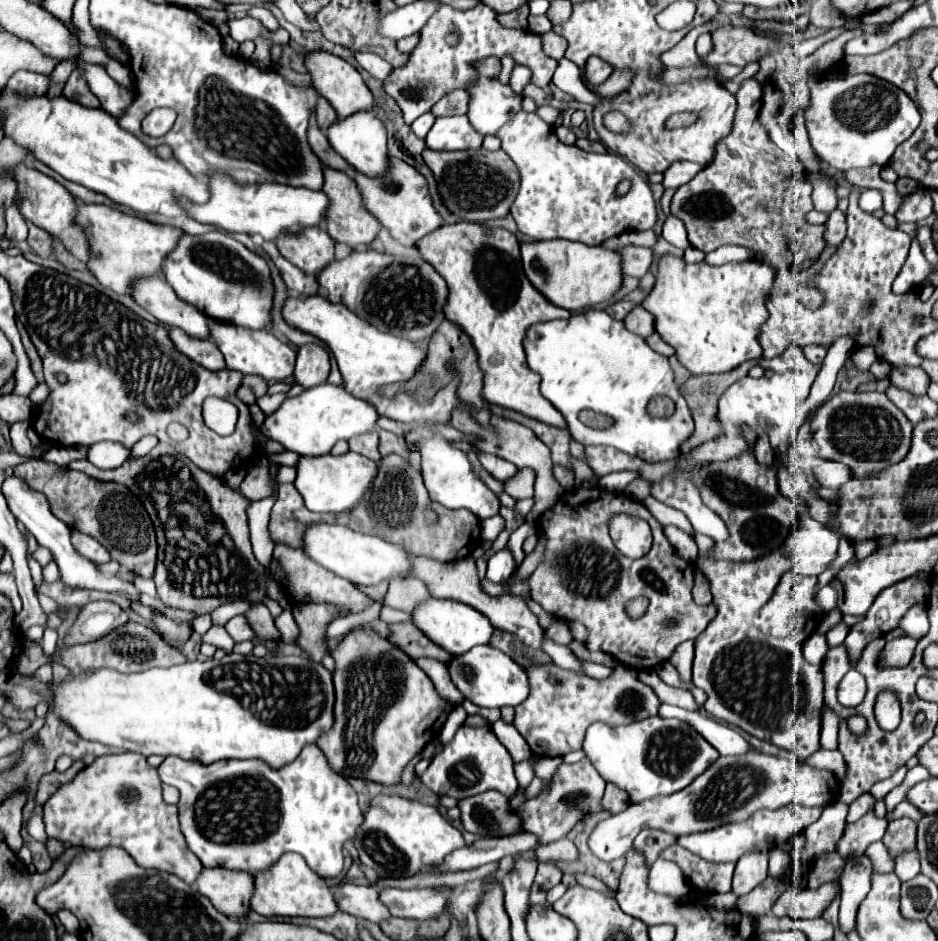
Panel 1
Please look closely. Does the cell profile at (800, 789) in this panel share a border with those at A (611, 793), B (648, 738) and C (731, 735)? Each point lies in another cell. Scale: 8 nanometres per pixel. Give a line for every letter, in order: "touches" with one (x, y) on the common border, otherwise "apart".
A: touches (619, 812)
B: touches (677, 790)
C: touches (734, 755)

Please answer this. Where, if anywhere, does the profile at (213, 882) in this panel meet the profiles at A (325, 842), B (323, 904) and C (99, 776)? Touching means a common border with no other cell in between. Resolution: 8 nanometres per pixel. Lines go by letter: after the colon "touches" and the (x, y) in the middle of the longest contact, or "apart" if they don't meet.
A: touches (228, 868)
B: touches (251, 891)
C: touches (197, 874)

